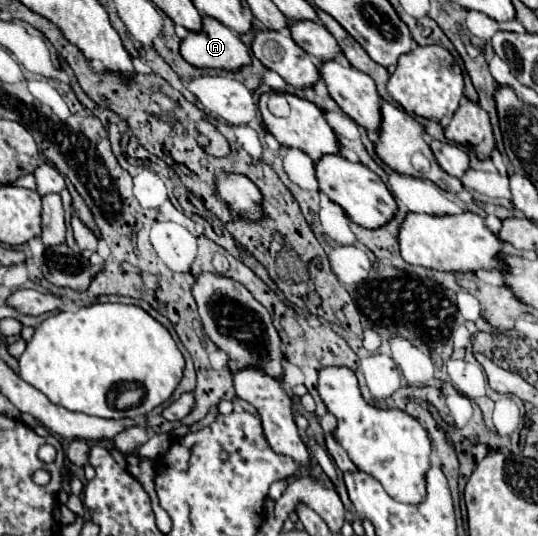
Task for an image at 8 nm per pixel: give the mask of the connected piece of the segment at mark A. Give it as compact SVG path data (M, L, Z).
M202 16L200 32L188 32L180 44L180 54L196 68L236 70L250 64L250 54L242 40L210 16Z

